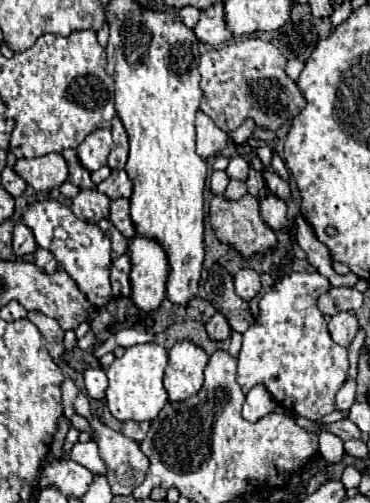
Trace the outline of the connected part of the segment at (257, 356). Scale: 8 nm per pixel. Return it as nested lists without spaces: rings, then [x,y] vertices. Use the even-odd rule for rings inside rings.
[[[291,272],[283,276],[269,292],[265,292],[259,300],[259,310],[255,314],[255,322],[243,334],[243,346],[237,356],[239,370],[237,382],[247,394],[253,386],[263,384],[273,400],[287,408],[295,410],[299,416],[307,420],[319,420],[335,410],[335,394],[343,386],[347,378],[347,350],[335,344],[325,326],[325,318],[317,308],[317,298],[331,288],[329,280],[317,272]]]

